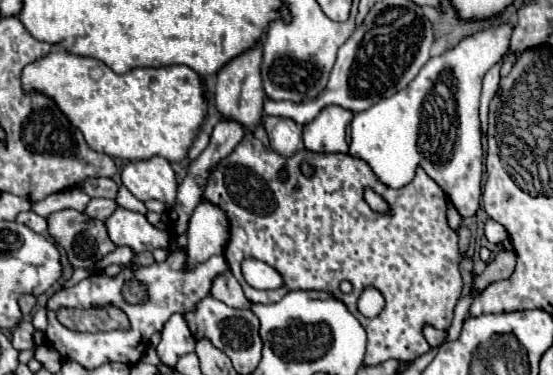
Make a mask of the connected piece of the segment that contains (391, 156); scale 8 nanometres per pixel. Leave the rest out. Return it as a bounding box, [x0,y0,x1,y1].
[349,25,511,217]

